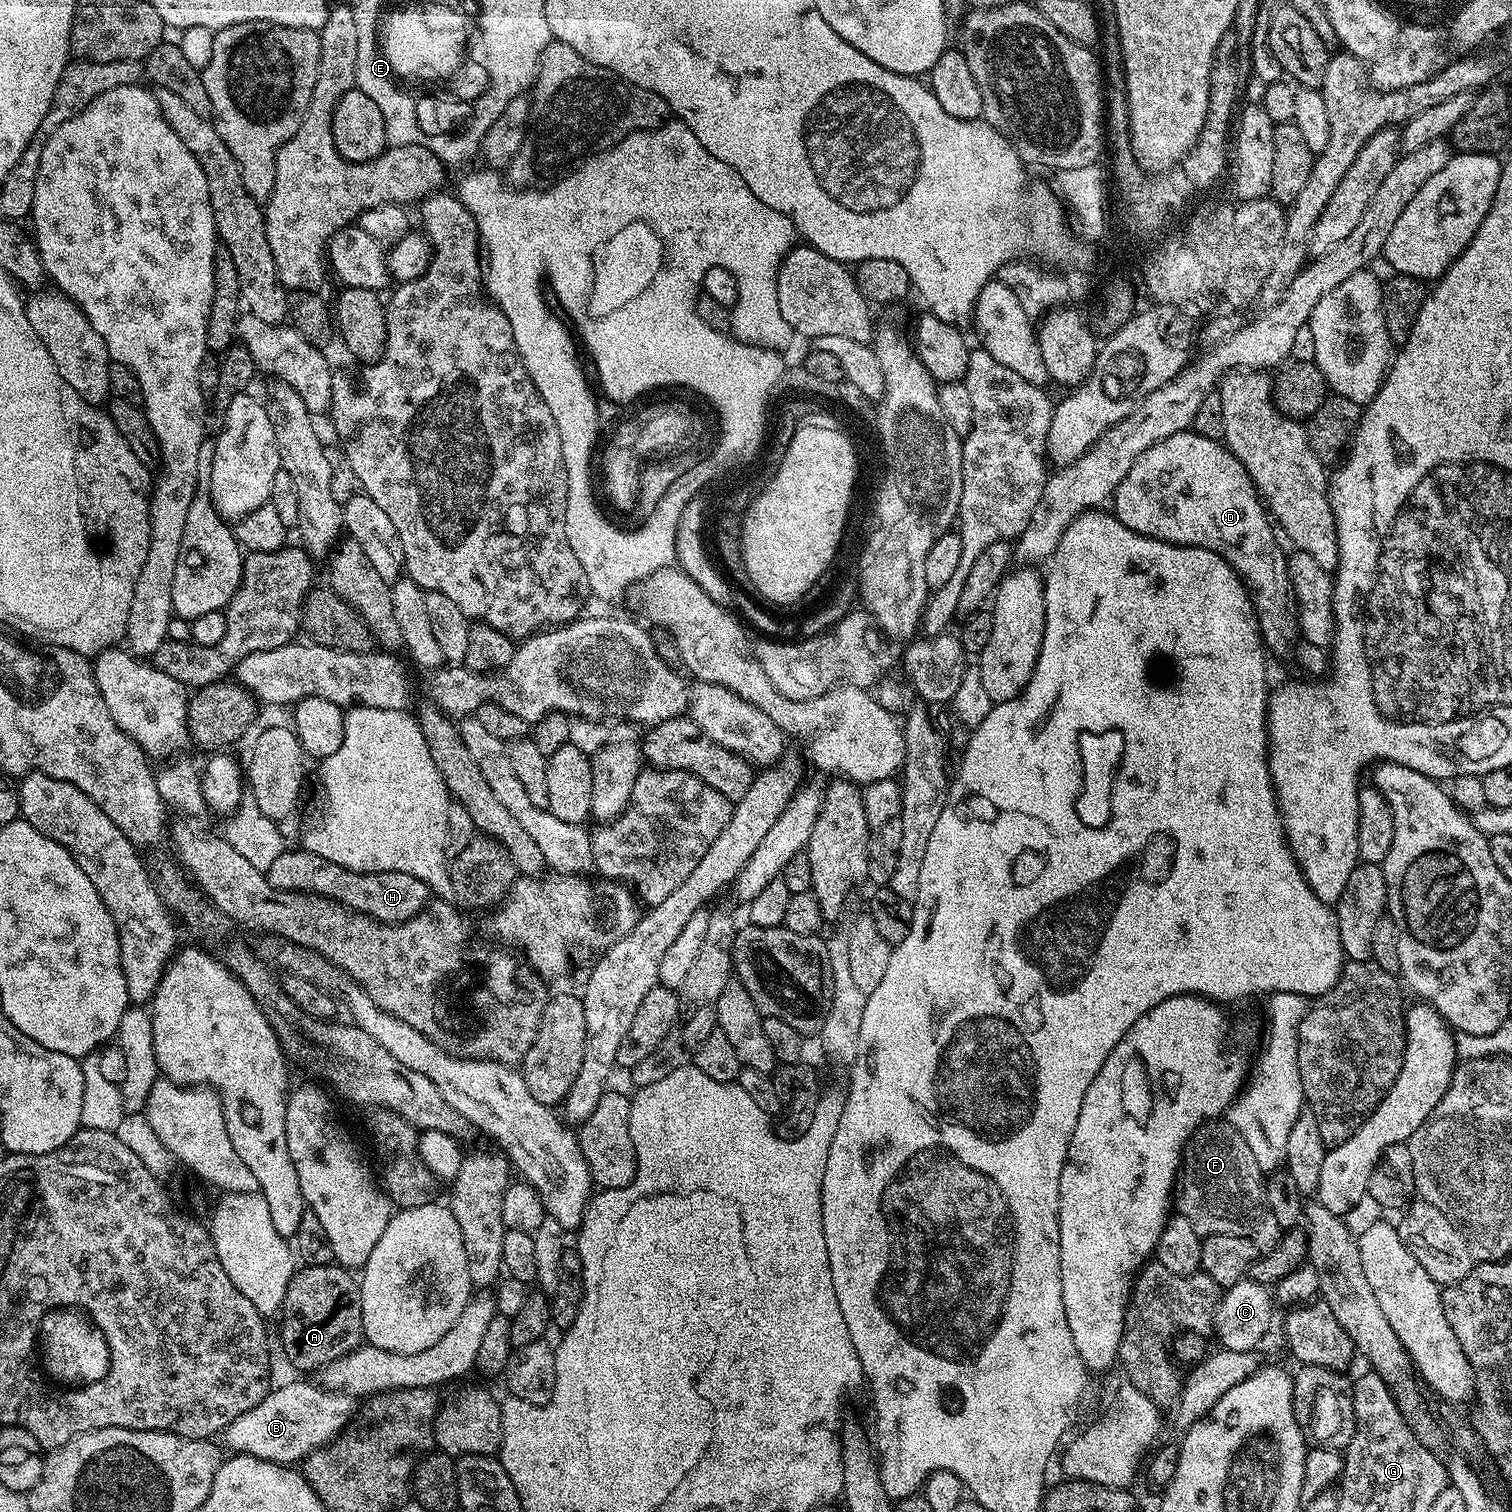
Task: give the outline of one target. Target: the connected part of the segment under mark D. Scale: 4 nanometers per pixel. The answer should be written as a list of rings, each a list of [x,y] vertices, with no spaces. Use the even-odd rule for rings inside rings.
[[[1191,430],[1170,434],[1170,438],[1162,438],[1162,442],[1150,446],[1150,450],[1146,450],[1140,455],[1138,462],[1134,462],[1134,466],[1130,466],[1130,474],[1126,474],[1126,478],[1122,478],[1122,482],[1116,488],[1116,495],[1110,501],[1110,508],[1116,519],[1122,522],[1122,526],[1126,526],[1138,534],[1161,540],[1167,544],[1181,544],[1187,548],[1205,548],[1221,556],[1237,572],[1244,582],[1244,587],[1248,590],[1248,596],[1252,599],[1252,606],[1256,609],[1256,621],[1260,624],[1261,640],[1270,642],[1270,644],[1272,640],[1274,647],[1284,648],[1287,646],[1288,640],[1296,642],[1301,639],[1300,617],[1296,615],[1292,583],[1288,577],[1288,556],[1286,552],[1280,549],[1280,544],[1276,541],[1276,536],[1278,537],[1277,529],[1266,511],[1265,503],[1261,500],[1259,493],[1256,492],[1255,484],[1251,481],[1250,474],[1246,472],[1238,458],[1221,441],[1199,436],[1198,433]]]

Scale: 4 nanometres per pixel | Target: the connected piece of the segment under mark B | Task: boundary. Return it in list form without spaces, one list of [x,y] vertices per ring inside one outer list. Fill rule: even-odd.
[[[319,1383],[313,1384],[284,1384],[281,1388],[273,1387],[254,1410],[246,1410],[246,1414],[238,1414],[234,1422],[224,1429],[222,1440],[232,1447],[233,1453],[241,1456],[253,1456],[262,1458],[266,1462],[275,1464],[295,1465],[303,1461],[314,1450],[318,1450],[323,1444],[329,1444],[335,1440],[341,1432],[349,1427],[348,1419],[352,1416],[353,1397],[349,1396],[346,1391],[329,1391],[321,1387]]]

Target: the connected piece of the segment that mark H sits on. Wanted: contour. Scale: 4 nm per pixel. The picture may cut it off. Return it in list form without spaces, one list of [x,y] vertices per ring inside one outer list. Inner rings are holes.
[[[302,846],[289,847],[278,856],[267,870],[270,886],[287,892],[308,892],[312,896],[325,896],[328,900],[338,902],[355,912],[366,914],[383,924],[401,924],[423,912],[430,903],[430,885],[422,882],[422,878],[414,878],[414,874],[401,872],[355,872],[346,866],[338,866],[338,862],[330,862],[326,858],[318,858],[318,854],[308,852]]]

